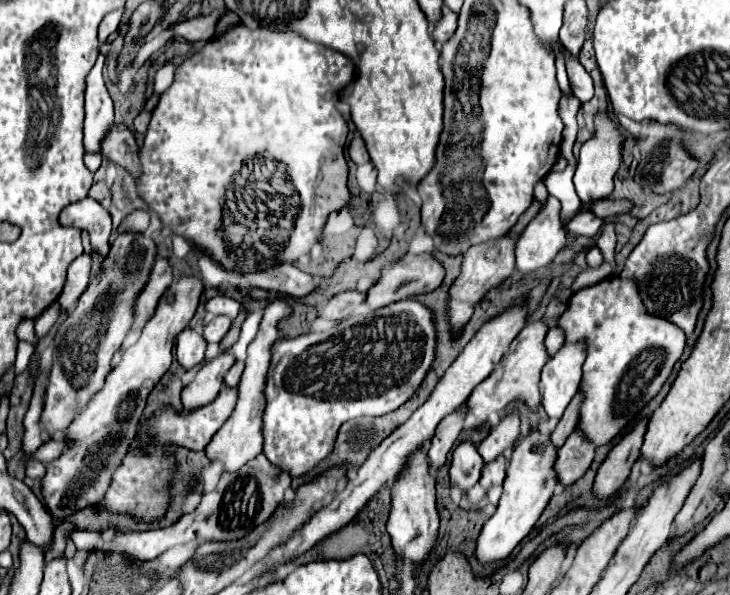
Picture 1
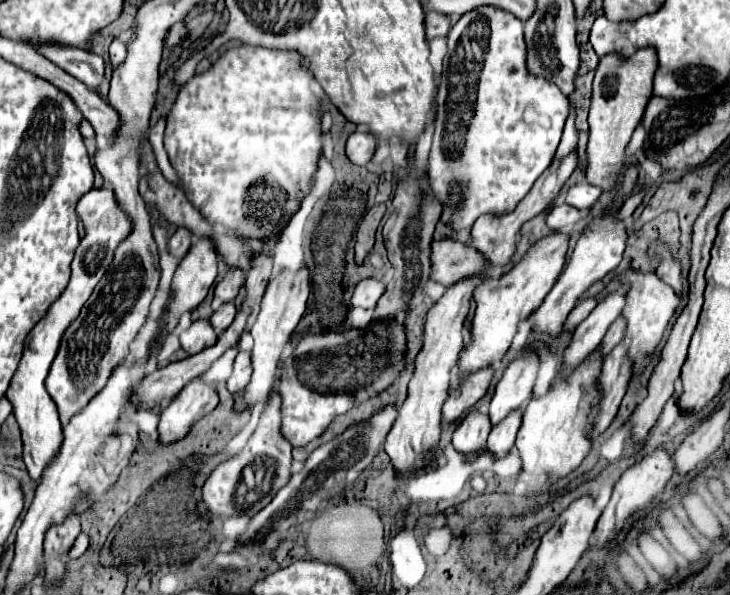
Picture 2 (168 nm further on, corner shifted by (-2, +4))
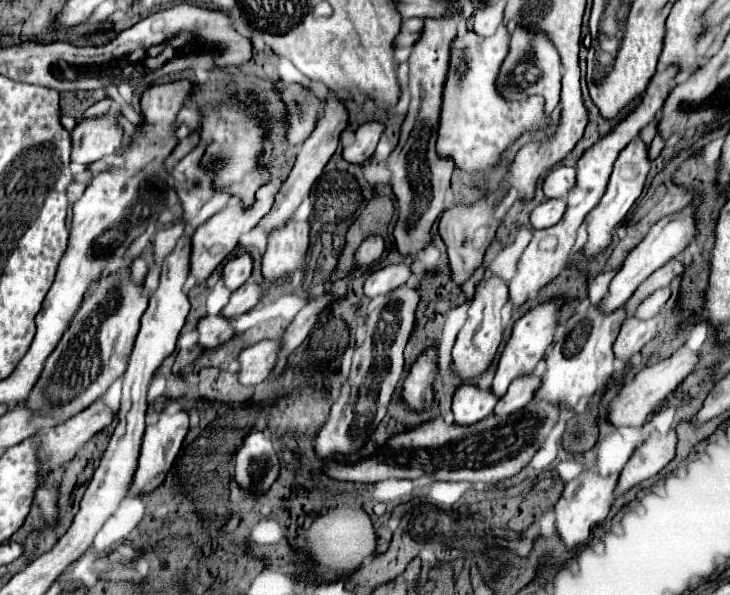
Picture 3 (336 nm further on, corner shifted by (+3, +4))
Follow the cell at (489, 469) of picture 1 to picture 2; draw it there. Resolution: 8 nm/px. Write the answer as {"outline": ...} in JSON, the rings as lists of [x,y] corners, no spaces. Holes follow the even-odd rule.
{"outline":[[[514,409],[510,417],[506,417],[502,423],[494,425],[490,435],[488,435],[488,449],[496,455],[496,459],[502,459],[510,453],[516,433],[522,423],[522,409]]]}

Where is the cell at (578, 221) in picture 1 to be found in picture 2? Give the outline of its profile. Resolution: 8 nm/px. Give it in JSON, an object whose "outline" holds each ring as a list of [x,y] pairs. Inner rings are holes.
{"outline":[[[556,205],[546,215],[546,225],[556,231],[570,231],[580,219],[584,217],[582,211],[570,207],[570,205]]]}

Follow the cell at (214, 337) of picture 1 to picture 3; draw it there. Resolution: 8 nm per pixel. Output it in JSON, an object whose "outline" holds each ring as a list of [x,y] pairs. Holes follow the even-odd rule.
{"outline":[[[247,281],[245,285],[241,285],[237,291],[233,291],[229,303],[223,307],[221,315],[225,319],[235,319],[237,315],[247,313],[251,307],[255,307],[259,303],[259,299],[263,297],[261,287],[255,281]]]}

